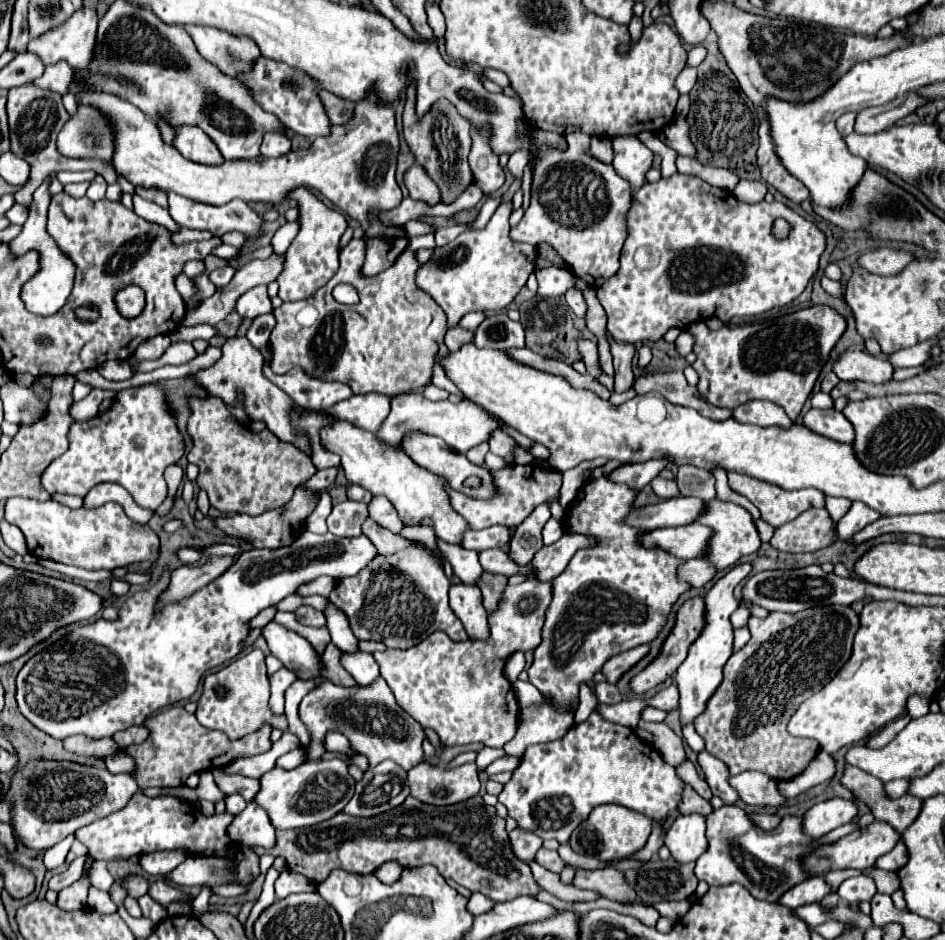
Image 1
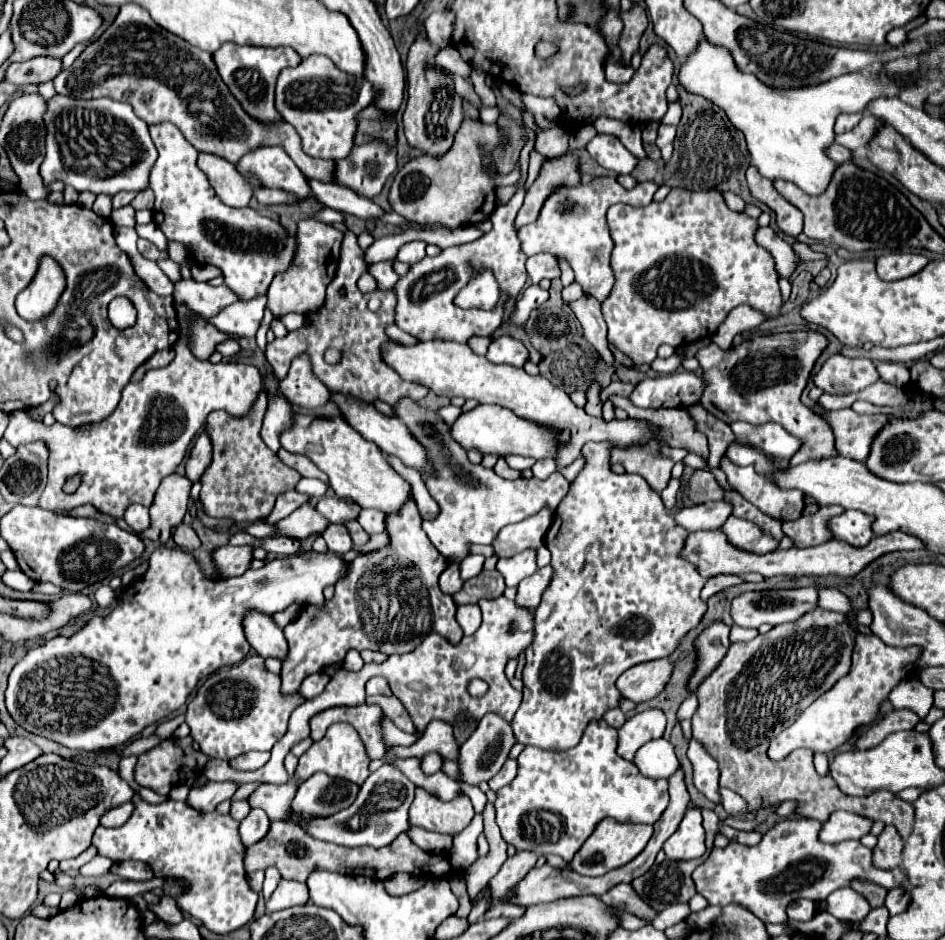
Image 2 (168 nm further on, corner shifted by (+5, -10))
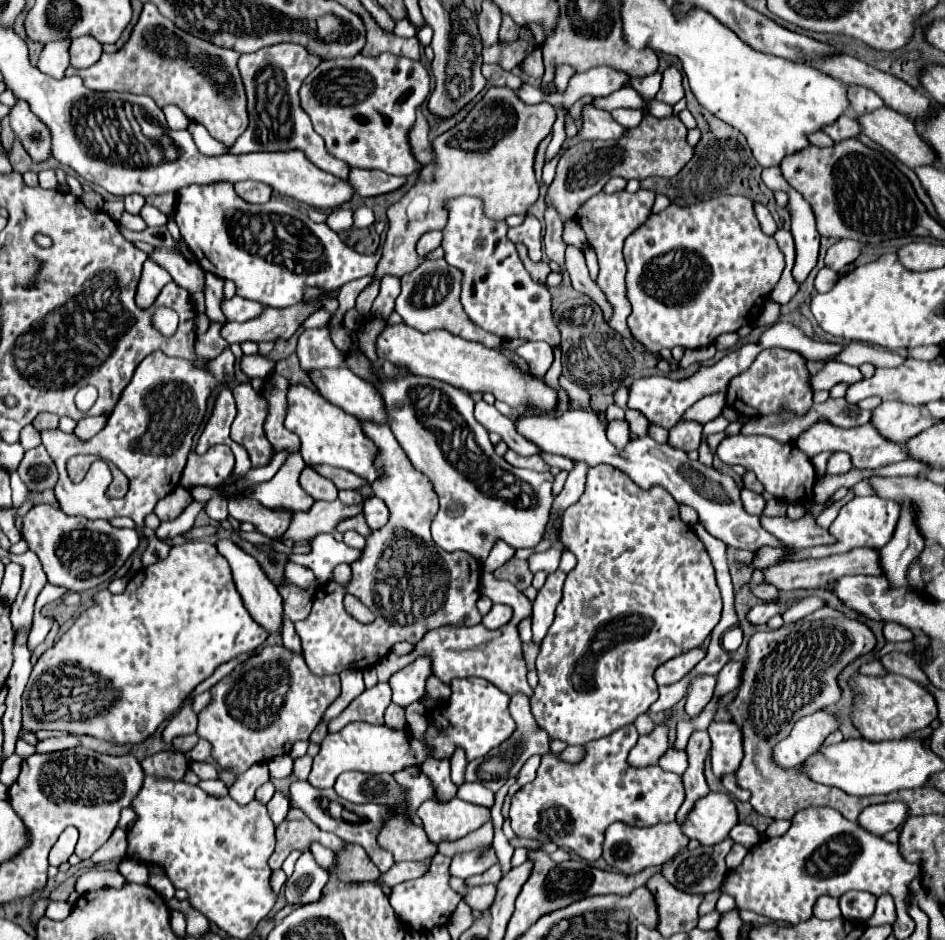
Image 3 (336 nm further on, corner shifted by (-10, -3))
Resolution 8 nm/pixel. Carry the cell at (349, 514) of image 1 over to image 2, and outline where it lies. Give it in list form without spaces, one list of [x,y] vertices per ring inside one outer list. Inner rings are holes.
[[[331,524],[325,532],[323,532],[323,538],[327,542],[327,548],[335,554],[345,554],[353,548],[353,542],[349,540],[349,534],[345,532],[345,526],[343,524]]]

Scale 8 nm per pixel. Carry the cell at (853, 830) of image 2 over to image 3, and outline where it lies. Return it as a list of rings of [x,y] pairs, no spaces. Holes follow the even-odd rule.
[[[882,803],[882,805],[870,805],[870,807],[866,807],[860,813],[858,821],[870,833],[884,835],[884,833],[900,827],[906,821],[906,817],[908,817],[906,805],[900,805],[900,803]]]

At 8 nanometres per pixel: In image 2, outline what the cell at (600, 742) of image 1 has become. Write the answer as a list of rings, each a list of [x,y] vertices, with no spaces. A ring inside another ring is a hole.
[[[605,720],[601,724],[589,724],[581,744],[569,750],[543,750],[527,746],[519,754],[519,770],[511,784],[497,792],[495,812],[501,836],[507,844],[513,844],[517,850],[531,850],[535,854],[557,854],[565,862],[571,862],[579,852],[583,842],[593,834],[595,826],[603,818],[613,818],[617,822],[631,824],[655,824],[669,804],[667,780],[655,780],[643,776],[633,762],[621,760],[617,756],[617,730],[611,728]]]

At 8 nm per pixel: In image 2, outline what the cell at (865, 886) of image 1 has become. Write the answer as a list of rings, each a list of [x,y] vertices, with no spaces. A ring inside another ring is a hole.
[[[853,888],[835,890],[833,894],[825,898],[825,904],[827,904],[825,910],[829,914],[833,914],[839,920],[849,920],[849,922],[863,920],[869,912],[869,902],[865,900],[865,896],[861,896]]]

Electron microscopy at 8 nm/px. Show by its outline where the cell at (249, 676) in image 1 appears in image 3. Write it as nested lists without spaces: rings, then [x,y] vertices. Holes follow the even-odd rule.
[[[270,645],[236,665],[230,675],[210,689],[210,695],[210,703],[198,715],[198,735],[212,743],[212,757],[220,767],[230,767],[234,775],[240,775],[254,763],[266,763],[276,755],[286,755],[296,741],[308,739],[328,705],[340,695],[340,679],[338,675],[316,677],[308,671],[300,653],[292,653],[282,645]]]

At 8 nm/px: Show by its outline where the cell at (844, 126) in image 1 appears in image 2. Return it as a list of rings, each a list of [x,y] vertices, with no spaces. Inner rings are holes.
[[[853,112],[853,114],[839,114],[837,116],[837,122],[835,122],[835,132],[841,134],[841,132],[847,132],[849,128],[855,128],[859,124],[859,120],[863,118],[861,112]]]

